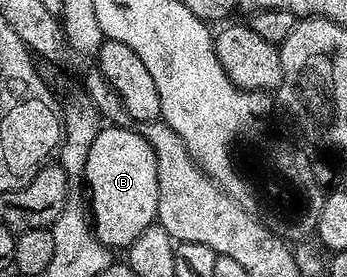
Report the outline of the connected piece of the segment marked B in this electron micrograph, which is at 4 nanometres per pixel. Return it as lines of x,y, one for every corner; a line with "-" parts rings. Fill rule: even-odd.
113,124
99,129
92,148
88,148
85,178
93,233
104,246
128,248
144,228
155,225
158,217
156,156
149,140
137,129

